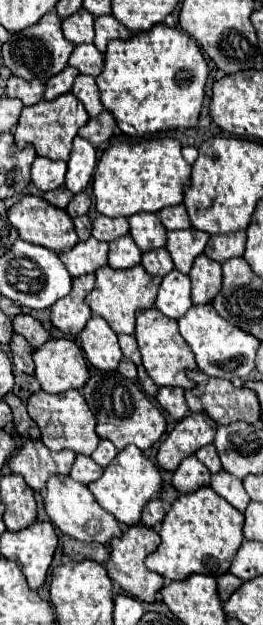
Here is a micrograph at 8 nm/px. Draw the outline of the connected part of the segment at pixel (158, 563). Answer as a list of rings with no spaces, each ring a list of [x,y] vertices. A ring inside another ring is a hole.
[[[201,487],[193,493],[179,495],[159,529],[161,545],[145,559],[151,571],[157,571],[169,581],[185,579],[191,573],[219,577],[229,571],[233,555],[243,543],[243,513],[231,507],[211,487]]]

